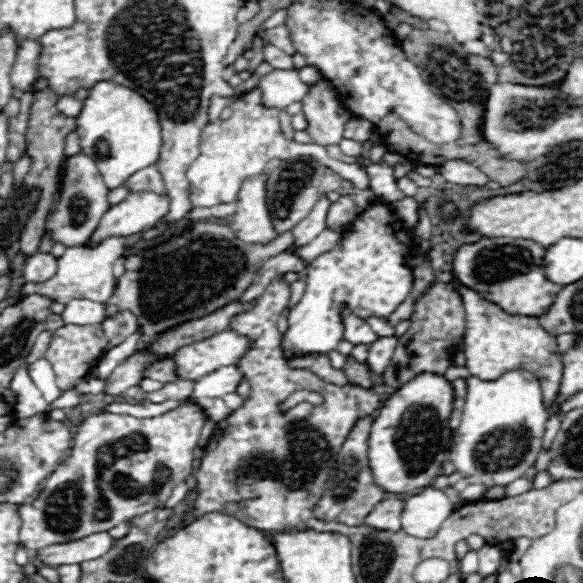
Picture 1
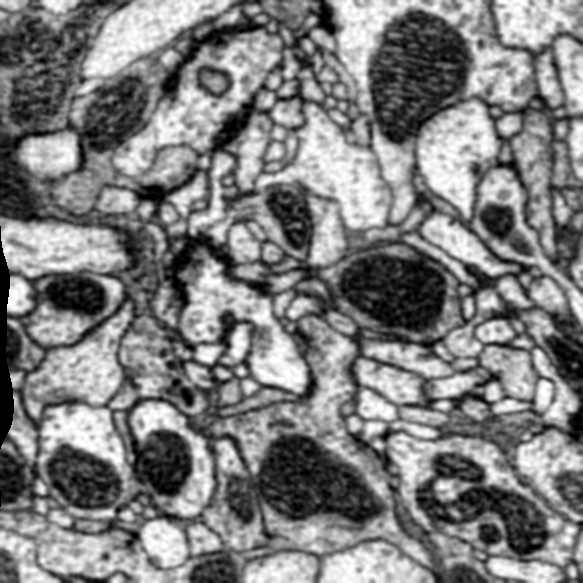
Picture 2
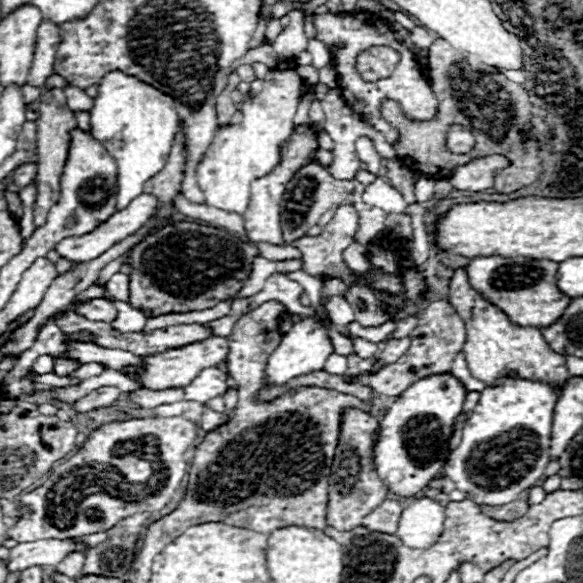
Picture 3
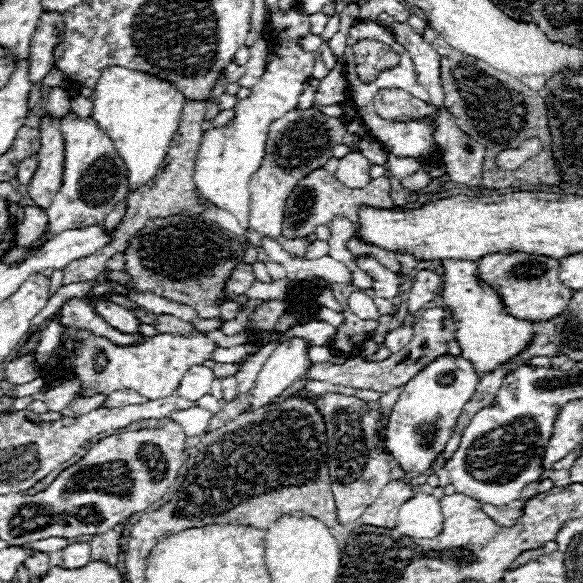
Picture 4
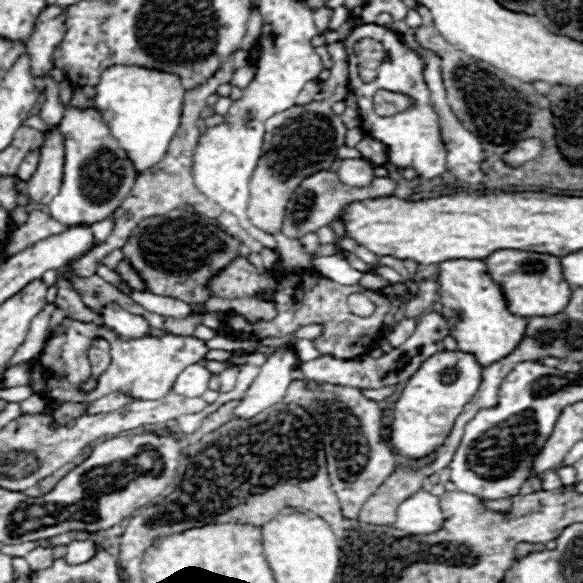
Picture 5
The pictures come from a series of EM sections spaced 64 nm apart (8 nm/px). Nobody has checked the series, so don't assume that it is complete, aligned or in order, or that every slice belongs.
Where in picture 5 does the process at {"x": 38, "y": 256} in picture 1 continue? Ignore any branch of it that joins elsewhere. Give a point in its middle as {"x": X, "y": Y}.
{"x": 0, "y": 337}

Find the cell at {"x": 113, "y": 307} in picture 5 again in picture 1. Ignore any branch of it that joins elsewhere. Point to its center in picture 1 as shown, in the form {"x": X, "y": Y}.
{"x": 79, "y": 312}

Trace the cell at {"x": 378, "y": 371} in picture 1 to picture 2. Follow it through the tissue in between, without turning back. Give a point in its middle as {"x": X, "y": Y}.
{"x": 199, "y": 375}

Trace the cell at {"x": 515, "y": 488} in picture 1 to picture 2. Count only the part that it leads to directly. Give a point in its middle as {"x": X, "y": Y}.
{"x": 61, "y": 519}

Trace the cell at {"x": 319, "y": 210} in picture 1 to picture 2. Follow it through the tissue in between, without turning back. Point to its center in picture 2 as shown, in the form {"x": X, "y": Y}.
{"x": 271, "y": 254}

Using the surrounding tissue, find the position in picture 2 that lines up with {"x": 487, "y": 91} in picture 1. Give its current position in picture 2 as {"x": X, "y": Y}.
{"x": 89, "y": 125}

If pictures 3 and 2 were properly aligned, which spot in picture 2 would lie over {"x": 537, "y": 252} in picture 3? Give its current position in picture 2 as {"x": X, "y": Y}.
{"x": 51, "y": 269}

